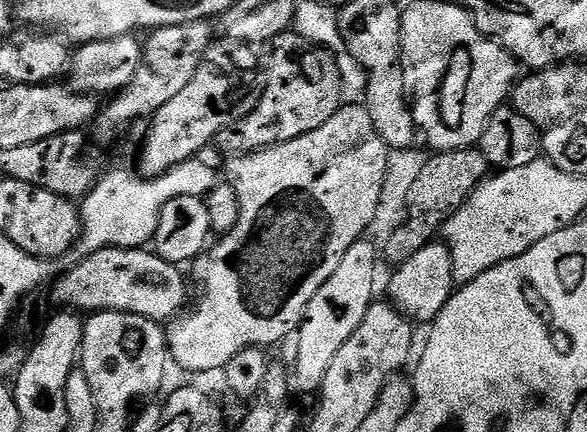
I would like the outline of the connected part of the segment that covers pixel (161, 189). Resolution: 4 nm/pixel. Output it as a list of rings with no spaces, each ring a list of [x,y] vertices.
[[[191,157],[186,163],[178,163],[170,171],[157,177],[142,177],[139,172],[114,169],[101,176],[79,206],[81,227],[78,249],[81,254],[97,253],[103,249],[138,249],[147,246],[158,231],[158,219],[162,207],[170,199],[182,195],[207,197],[218,183],[218,177],[200,157]]]

